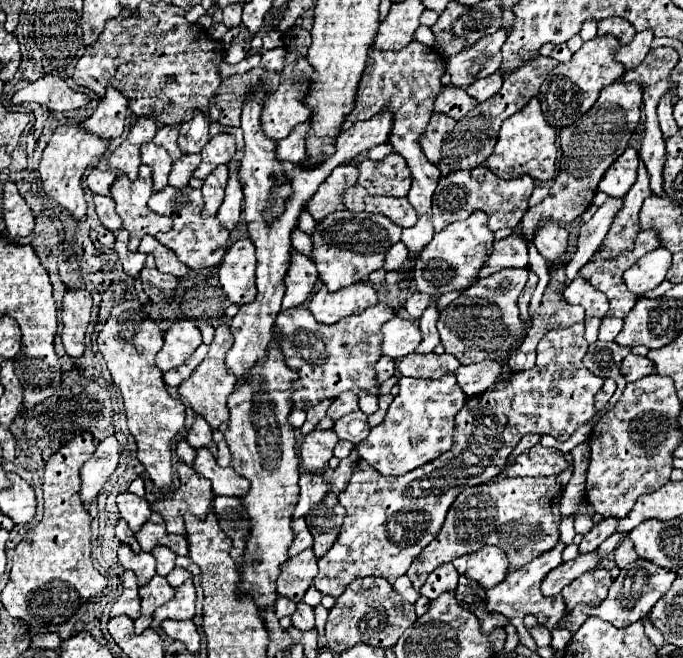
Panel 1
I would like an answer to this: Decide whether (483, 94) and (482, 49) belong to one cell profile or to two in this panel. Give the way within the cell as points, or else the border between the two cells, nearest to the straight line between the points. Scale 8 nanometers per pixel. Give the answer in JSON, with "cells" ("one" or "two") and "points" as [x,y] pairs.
{"cells":"two","points":[[466,90],[472,83],[474,83],[474,81],[489,77],[490,75],[492,75],[492,73],[495,73],[497,70],[499,70]]}

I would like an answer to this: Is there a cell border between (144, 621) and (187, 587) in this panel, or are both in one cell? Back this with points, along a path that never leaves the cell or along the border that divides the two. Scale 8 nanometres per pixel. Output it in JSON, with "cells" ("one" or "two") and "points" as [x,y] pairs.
{"cells":"two","points":[[154,623],[154,611],[158,609],[158,607],[161,607],[162,605],[168,603],[168,601],[171,601],[174,598],[175,590]]}

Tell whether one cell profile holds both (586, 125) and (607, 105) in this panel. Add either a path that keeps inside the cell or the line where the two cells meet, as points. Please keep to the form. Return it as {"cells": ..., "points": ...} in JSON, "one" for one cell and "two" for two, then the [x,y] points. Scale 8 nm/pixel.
{"cells":"one","points":[[596,116]]}

